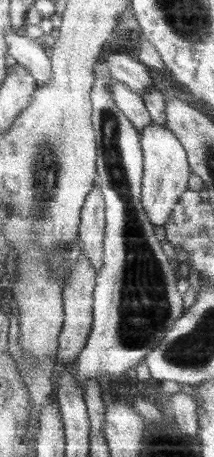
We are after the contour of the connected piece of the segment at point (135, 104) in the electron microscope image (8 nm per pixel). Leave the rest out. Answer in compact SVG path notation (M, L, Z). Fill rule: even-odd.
M111 78L110 90L118 104L119 109L125 113L125 115L134 123L134 126L142 132L147 125L153 124L152 115L147 109L146 103L139 95L139 92L135 93L126 83L121 81L115 81Z

